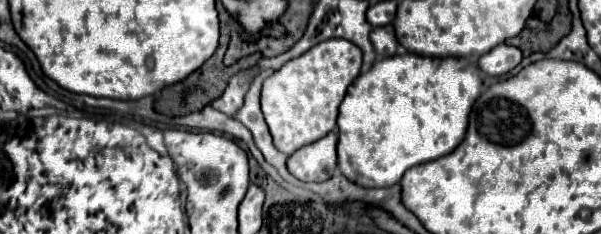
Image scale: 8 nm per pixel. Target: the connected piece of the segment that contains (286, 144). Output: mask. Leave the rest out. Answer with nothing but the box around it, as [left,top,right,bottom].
[262,39,362,155]

